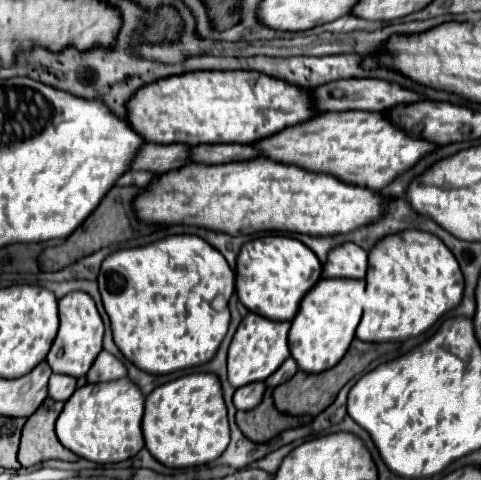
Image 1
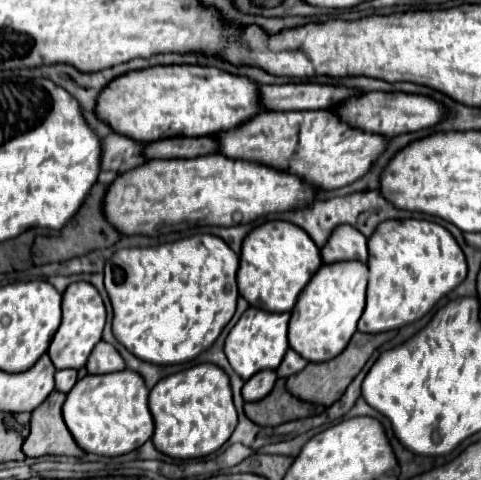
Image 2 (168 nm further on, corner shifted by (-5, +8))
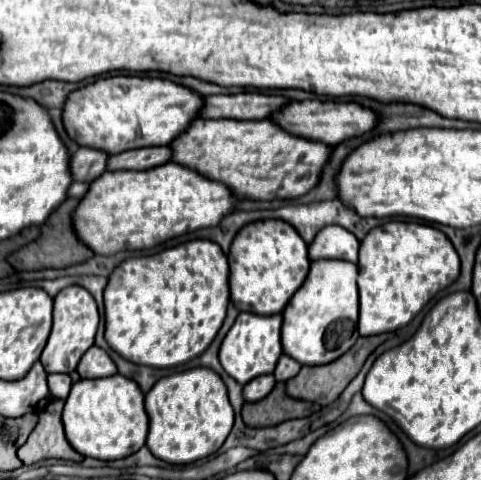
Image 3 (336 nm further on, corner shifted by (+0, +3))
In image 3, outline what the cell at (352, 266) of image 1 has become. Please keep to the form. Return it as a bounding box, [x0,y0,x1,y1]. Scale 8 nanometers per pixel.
[309,225,359,263]

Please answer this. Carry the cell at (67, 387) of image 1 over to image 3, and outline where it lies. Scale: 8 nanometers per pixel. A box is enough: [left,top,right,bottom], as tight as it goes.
[49,375,71,399]

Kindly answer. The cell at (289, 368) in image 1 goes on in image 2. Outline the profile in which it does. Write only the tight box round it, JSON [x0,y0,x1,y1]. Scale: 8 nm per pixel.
[276,350,308,378]

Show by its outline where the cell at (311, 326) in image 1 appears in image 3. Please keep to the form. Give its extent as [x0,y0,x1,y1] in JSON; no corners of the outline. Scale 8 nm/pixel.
[283,261,359,365]

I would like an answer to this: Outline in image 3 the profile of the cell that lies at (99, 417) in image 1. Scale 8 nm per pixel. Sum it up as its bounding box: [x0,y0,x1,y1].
[63,373,149,461]

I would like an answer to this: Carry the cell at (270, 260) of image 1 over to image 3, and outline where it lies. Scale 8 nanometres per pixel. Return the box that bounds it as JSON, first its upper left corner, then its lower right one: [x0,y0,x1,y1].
[229,219,309,315]

